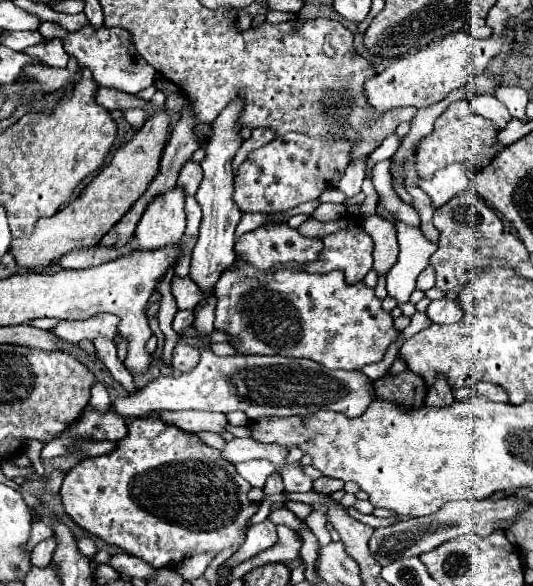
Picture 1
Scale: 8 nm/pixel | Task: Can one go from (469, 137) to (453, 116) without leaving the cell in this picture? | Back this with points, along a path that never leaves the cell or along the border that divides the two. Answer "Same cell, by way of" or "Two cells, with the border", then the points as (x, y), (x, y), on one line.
Same cell, by way of (456, 126)

